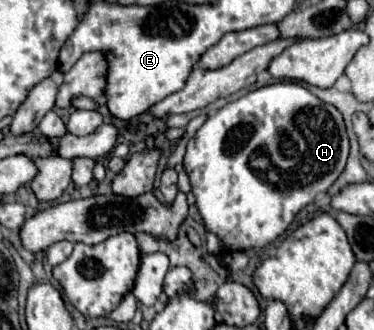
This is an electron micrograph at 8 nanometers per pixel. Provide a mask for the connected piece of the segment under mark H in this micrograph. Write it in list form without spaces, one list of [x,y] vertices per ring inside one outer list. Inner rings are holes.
[[[278,82],[256,88],[208,116],[188,142],[184,170],[188,172],[204,226],[210,232],[216,232],[228,250],[256,250],[276,240],[316,194],[326,192],[332,186],[344,170],[346,158],[348,136],[342,114],[304,86]]]

